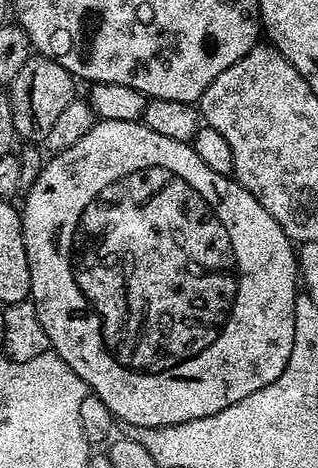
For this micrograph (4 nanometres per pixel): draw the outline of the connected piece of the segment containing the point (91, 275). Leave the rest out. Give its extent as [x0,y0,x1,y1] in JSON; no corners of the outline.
[20,120,300,428]

